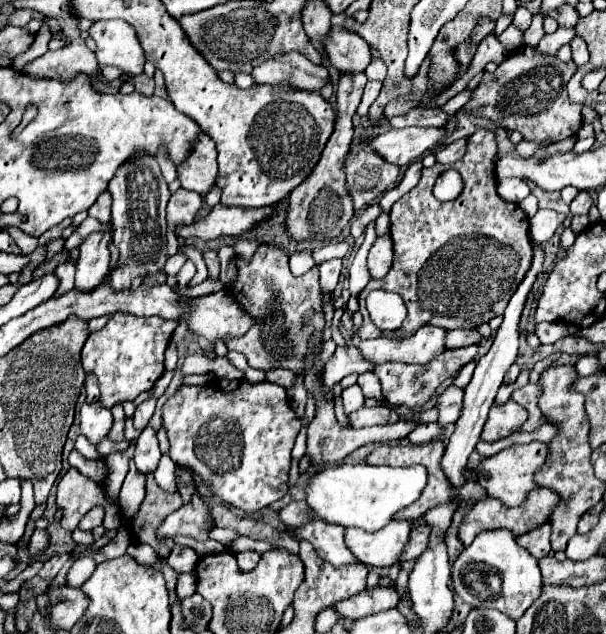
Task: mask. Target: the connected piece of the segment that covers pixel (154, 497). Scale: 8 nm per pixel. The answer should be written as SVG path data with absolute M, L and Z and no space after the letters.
M147 476L147 496L141 504L139 514L133 518L133 522L129 524L129 528L133 530L133 538L141 544L149 544L153 548L159 546L173 546L173 540L157 540L155 532L159 528L159 524L167 518L167 514L175 512L177 508L181 508L181 496L179 494L169 494L165 490L161 490L157 486L157 482L153 480L153 476Z

